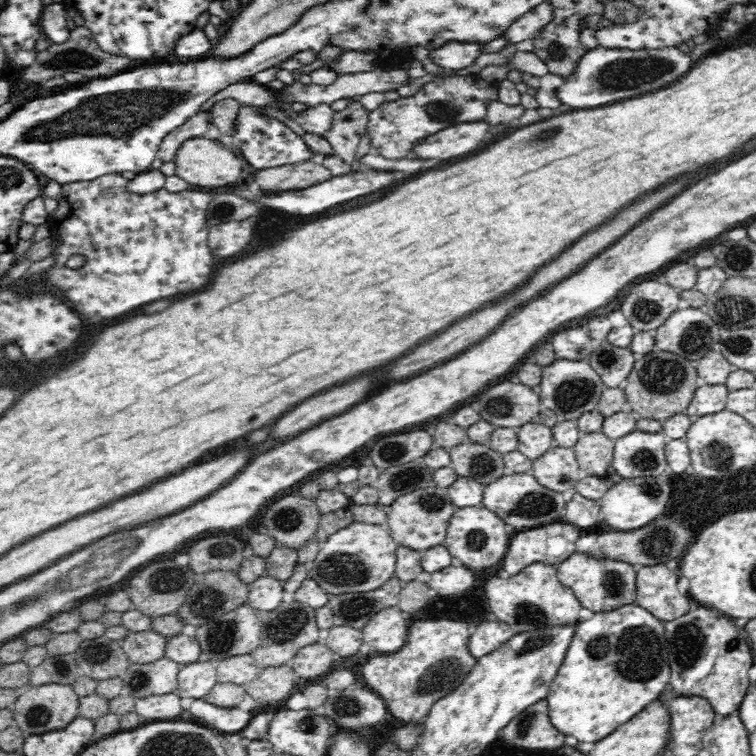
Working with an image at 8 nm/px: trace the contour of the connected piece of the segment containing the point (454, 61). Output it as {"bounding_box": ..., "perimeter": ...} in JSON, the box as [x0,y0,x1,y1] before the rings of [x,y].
{"bounding_box":[430,42,485,70],"perimeter":[[[450,42],[444,48],[438,48],[430,53],[430,60],[445,69],[460,70],[474,64],[474,61],[485,53],[481,43]]]}

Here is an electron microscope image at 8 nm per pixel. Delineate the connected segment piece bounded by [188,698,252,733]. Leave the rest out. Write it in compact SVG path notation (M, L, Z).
M204 698L194 699L188 712L221 733L239 733L252 718L250 712L244 712L238 707L222 708Z

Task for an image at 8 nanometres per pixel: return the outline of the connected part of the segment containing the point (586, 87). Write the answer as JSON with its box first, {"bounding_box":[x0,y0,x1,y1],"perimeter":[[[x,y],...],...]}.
{"bounding_box":[557,45,692,108],"perimeter":[[[599,45],[588,49],[579,58],[575,73],[565,78],[565,83],[558,88],[557,95],[562,104],[574,108],[594,108],[604,106],[626,96],[642,96],[650,90],[663,89],[666,84],[678,80],[690,70],[692,57],[678,47],[664,49],[630,49],[608,48]]]}

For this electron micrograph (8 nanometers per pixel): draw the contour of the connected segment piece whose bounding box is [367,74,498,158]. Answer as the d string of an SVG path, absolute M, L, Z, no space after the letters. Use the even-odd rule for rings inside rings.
M478 75L445 76L441 80L429 78L412 96L384 101L369 112L367 134L371 150L384 158L406 158L410 148L426 136L460 123L484 121L490 100L498 100L498 88Z

